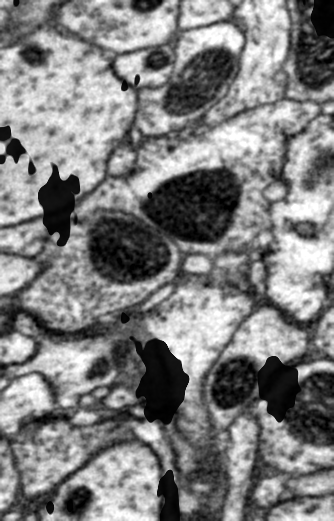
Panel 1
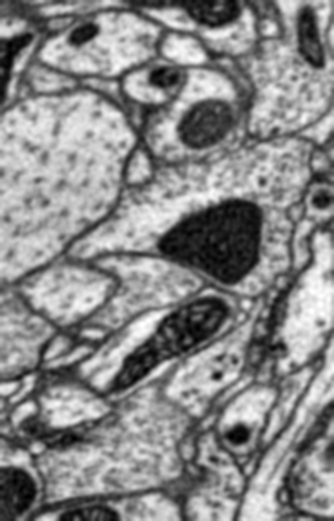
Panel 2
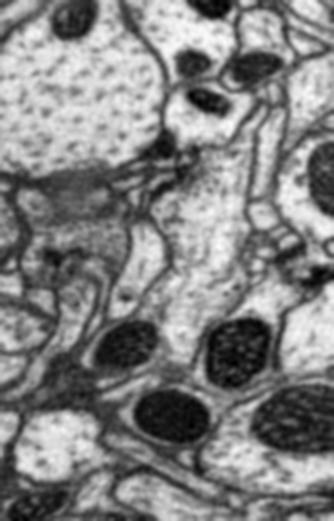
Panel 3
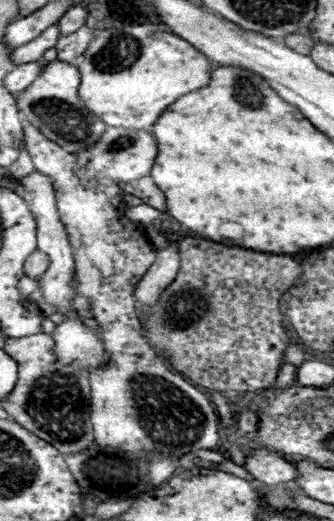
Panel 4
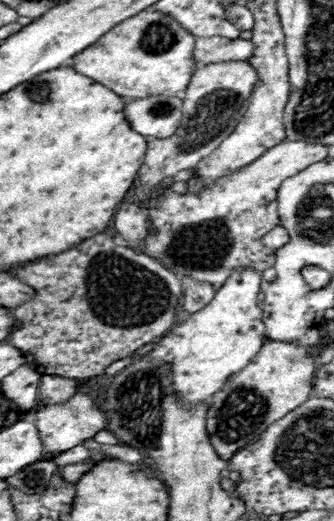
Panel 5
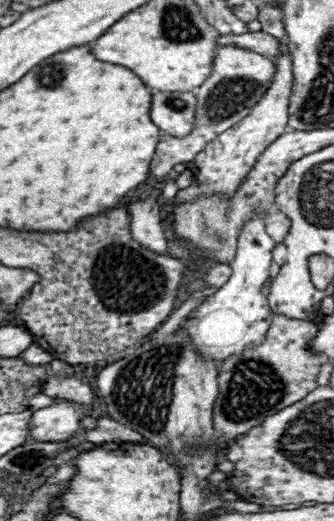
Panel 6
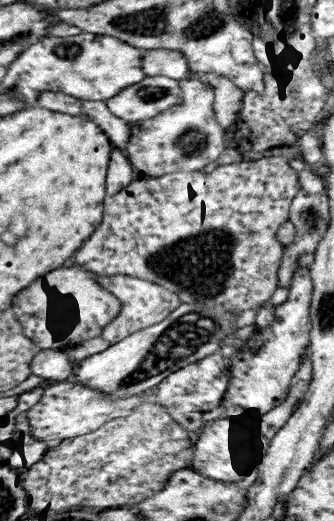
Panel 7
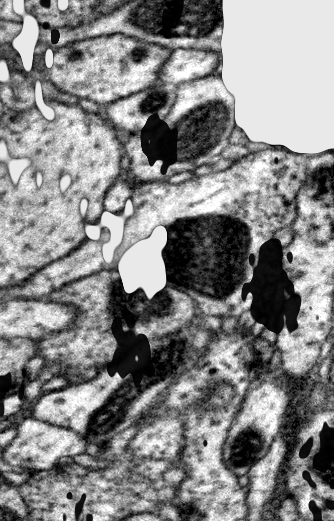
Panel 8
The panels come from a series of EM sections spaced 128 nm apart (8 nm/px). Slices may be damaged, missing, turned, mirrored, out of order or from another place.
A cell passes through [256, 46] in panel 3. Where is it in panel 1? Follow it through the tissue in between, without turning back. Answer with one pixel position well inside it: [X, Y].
[208, 58]

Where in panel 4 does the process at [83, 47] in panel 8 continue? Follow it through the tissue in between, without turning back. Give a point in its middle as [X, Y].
[129, 76]

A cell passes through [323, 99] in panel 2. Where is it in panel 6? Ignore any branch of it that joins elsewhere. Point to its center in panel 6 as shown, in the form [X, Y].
[220, 168]

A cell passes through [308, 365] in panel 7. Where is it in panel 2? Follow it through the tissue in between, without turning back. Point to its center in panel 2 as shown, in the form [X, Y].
[291, 388]

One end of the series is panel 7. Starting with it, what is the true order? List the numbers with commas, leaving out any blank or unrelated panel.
7, 2, 8, 1, 5, 6, 4, 3

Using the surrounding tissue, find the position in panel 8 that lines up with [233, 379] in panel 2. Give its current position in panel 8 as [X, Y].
[232, 400]

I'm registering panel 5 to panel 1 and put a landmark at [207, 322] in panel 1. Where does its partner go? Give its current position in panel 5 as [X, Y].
[211, 366]

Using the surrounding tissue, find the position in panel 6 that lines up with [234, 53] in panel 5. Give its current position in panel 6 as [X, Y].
[239, 46]

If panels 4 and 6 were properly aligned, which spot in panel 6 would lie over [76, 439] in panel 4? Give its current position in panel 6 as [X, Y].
[234, 409]

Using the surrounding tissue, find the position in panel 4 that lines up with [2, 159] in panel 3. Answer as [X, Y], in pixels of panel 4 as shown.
[299, 229]

